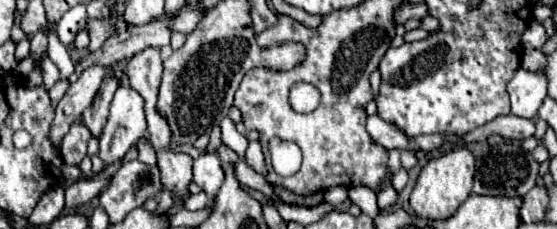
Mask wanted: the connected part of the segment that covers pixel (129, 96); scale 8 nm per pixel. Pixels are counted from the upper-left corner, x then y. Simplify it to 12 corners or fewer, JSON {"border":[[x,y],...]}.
{"border":[[116,90],[100,138],[106,166],[146,136],[144,98]]}

